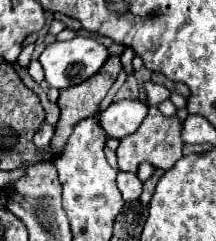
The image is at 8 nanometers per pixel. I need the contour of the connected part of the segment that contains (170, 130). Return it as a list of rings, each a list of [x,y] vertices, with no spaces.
[[[148,82],[146,84],[146,94],[148,94],[148,116],[144,118],[144,122],[140,124],[140,128],[134,132],[134,134],[130,134],[130,136],[126,136],[126,138],[122,138],[120,140],[120,146],[118,146],[118,150],[116,150],[116,156],[118,156],[118,168],[122,170],[122,172],[136,172],[138,170],[138,166],[142,164],[142,162],[148,162],[148,164],[152,164],[154,168],[162,168],[162,170],[168,170],[168,168],[172,168],[174,166],[174,162],[176,160],[180,160],[182,158],[182,120],[174,114],[174,116],[164,116],[160,110],[158,110],[158,104],[162,102],[162,100],[166,100],[166,98],[170,98],[170,92],[164,88],[164,86],[160,86],[160,84],[154,84],[154,82]]]

